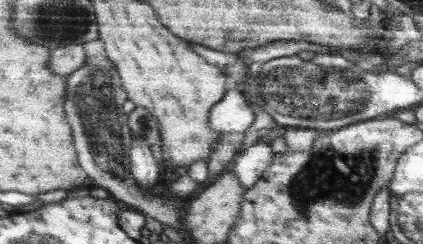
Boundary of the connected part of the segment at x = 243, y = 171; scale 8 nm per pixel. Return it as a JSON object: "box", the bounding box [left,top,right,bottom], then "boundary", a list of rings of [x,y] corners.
{"box":[228,140,275,189],"boundary":[[[257,140],[255,144],[239,151],[228,171],[235,173],[235,176],[243,184],[243,189],[249,189],[257,180],[260,174],[271,165],[275,157],[275,152],[271,148],[271,143]]]}

